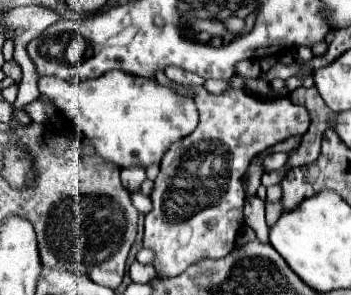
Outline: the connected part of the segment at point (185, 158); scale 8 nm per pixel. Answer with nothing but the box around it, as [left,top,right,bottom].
[144,87,310,277]

